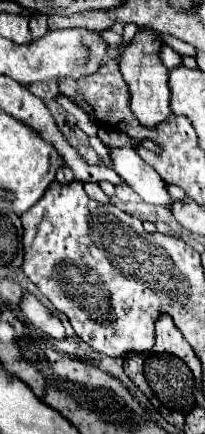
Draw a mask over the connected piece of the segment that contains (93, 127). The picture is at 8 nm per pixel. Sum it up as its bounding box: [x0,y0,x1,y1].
[57,94,99,137]

